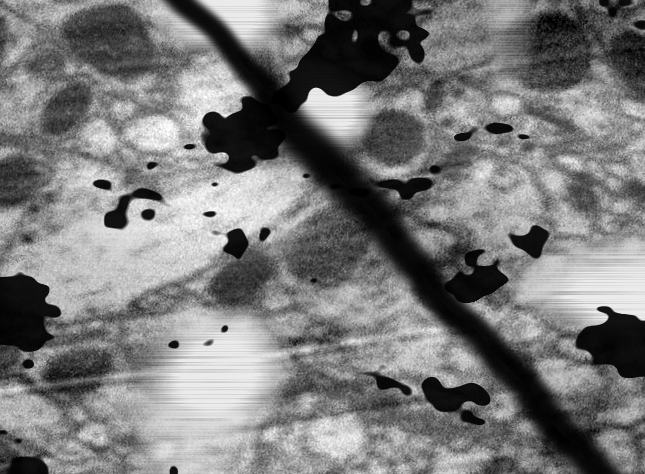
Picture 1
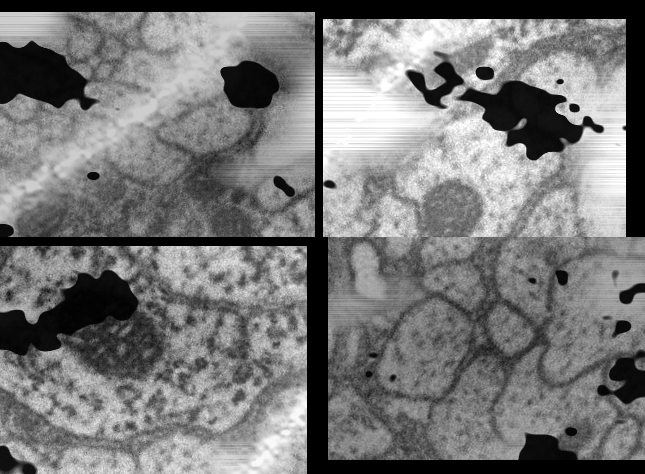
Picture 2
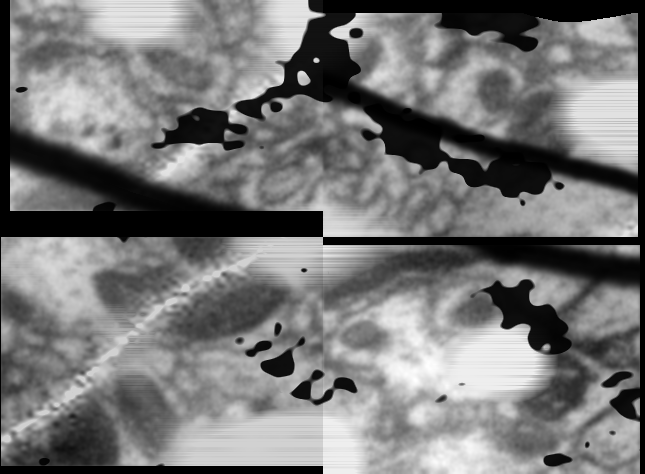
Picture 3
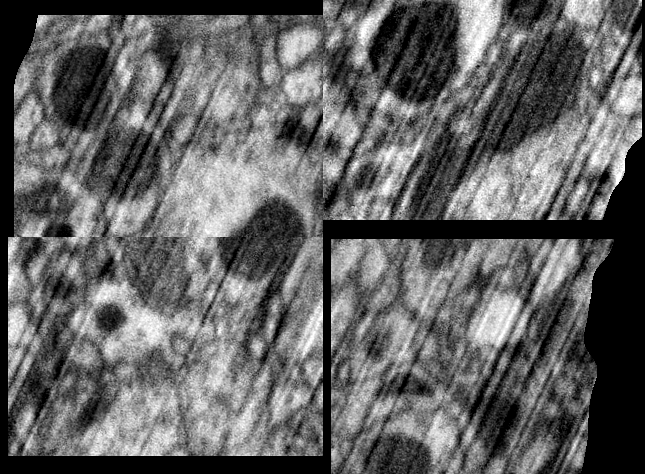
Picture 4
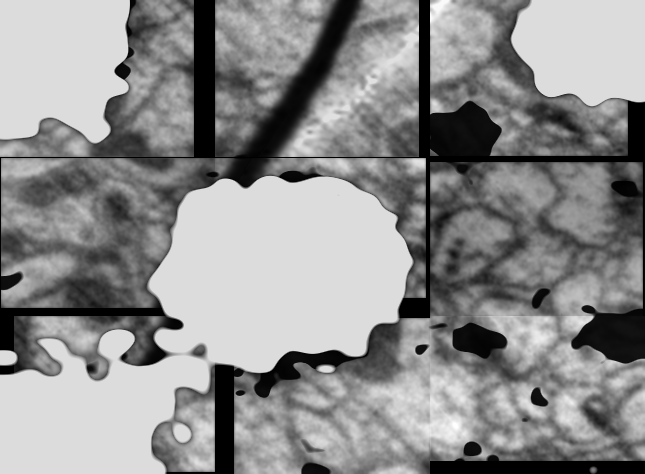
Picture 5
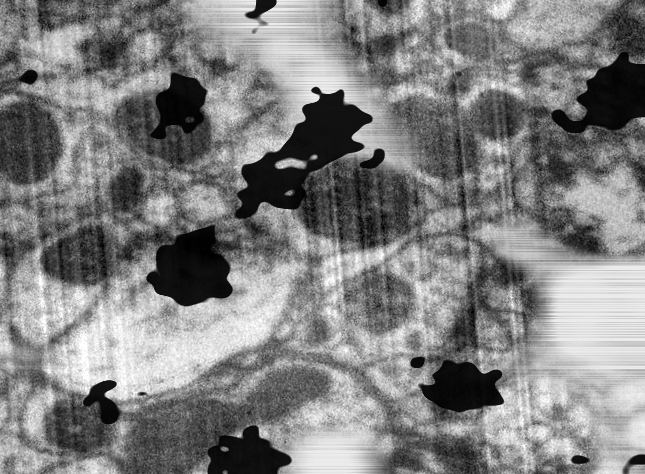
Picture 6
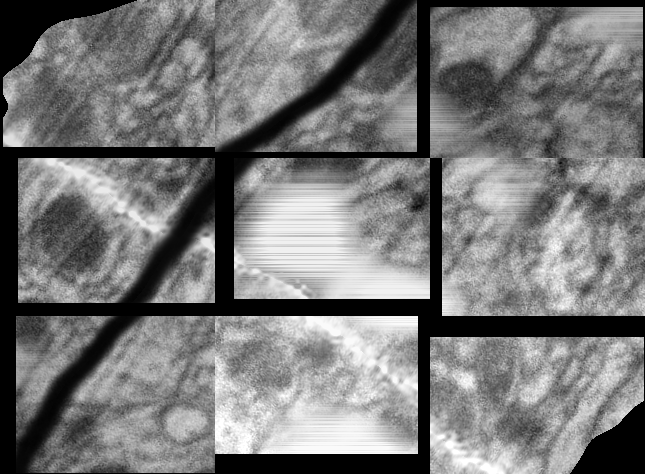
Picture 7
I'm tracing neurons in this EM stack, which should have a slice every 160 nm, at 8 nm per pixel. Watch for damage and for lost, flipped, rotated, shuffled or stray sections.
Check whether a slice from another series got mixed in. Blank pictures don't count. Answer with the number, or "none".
2

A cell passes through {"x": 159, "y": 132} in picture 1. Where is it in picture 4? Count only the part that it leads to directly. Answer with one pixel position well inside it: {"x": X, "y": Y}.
{"x": 302, "y": 85}

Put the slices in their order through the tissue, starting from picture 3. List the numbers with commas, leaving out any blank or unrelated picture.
3, 7, 4, 6, 1, 5

